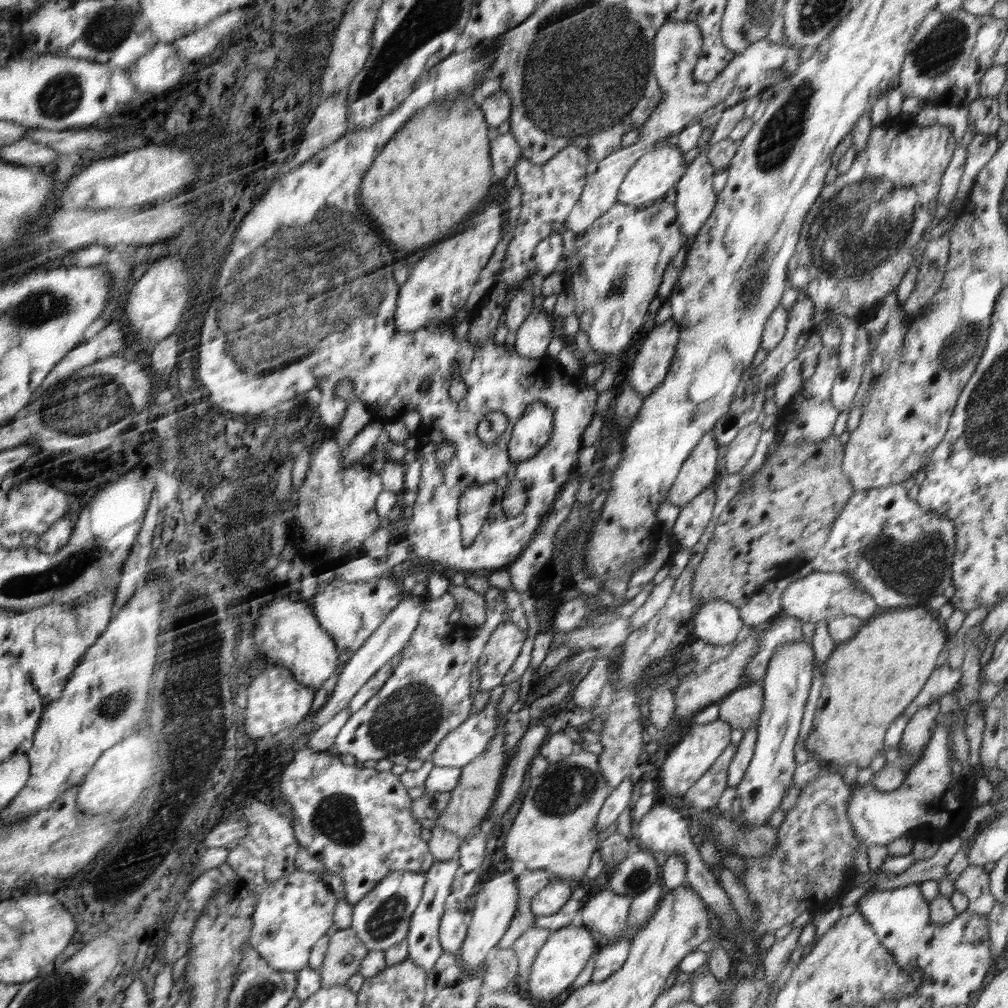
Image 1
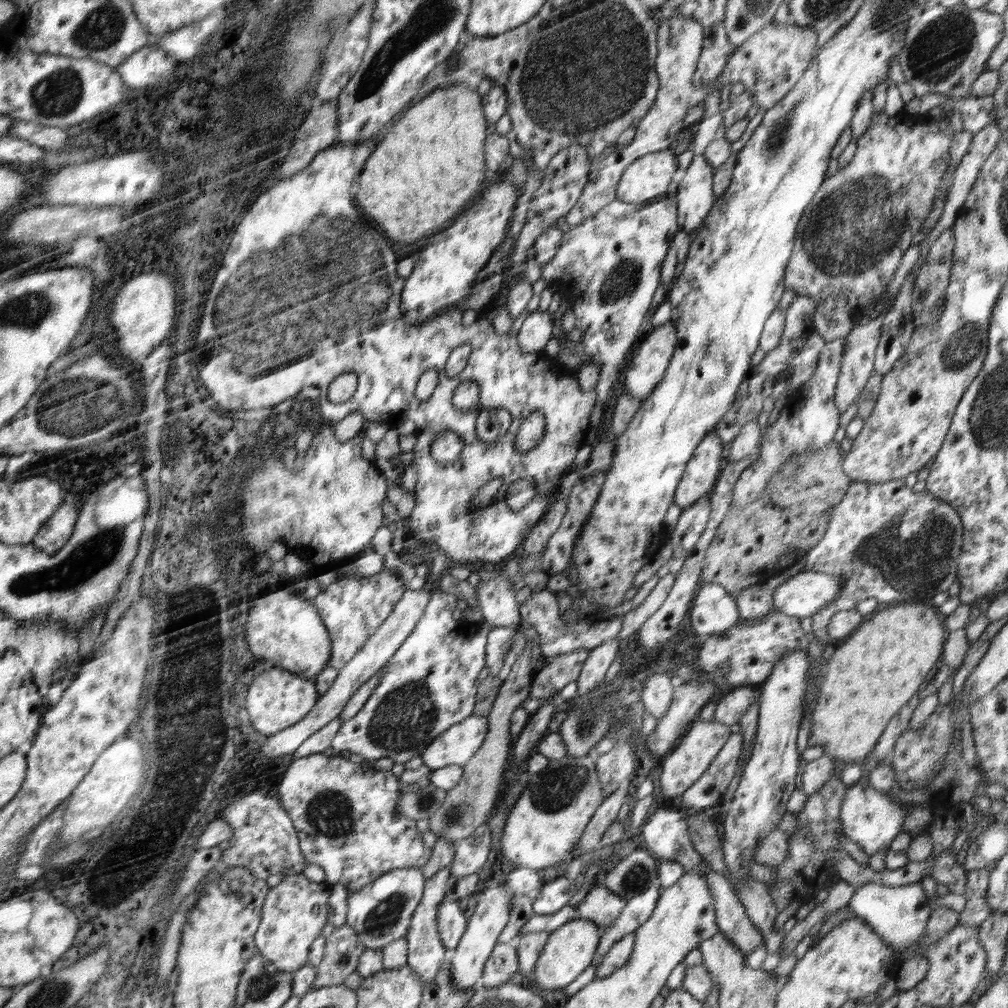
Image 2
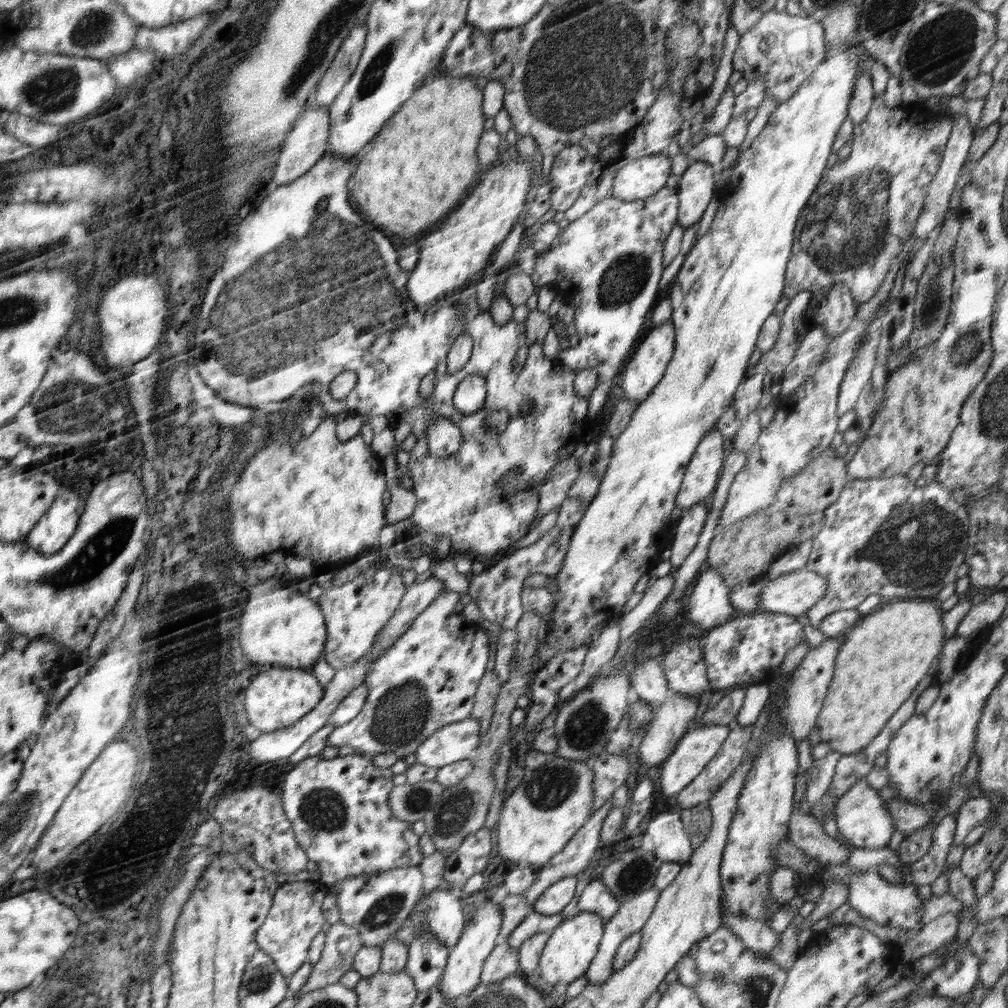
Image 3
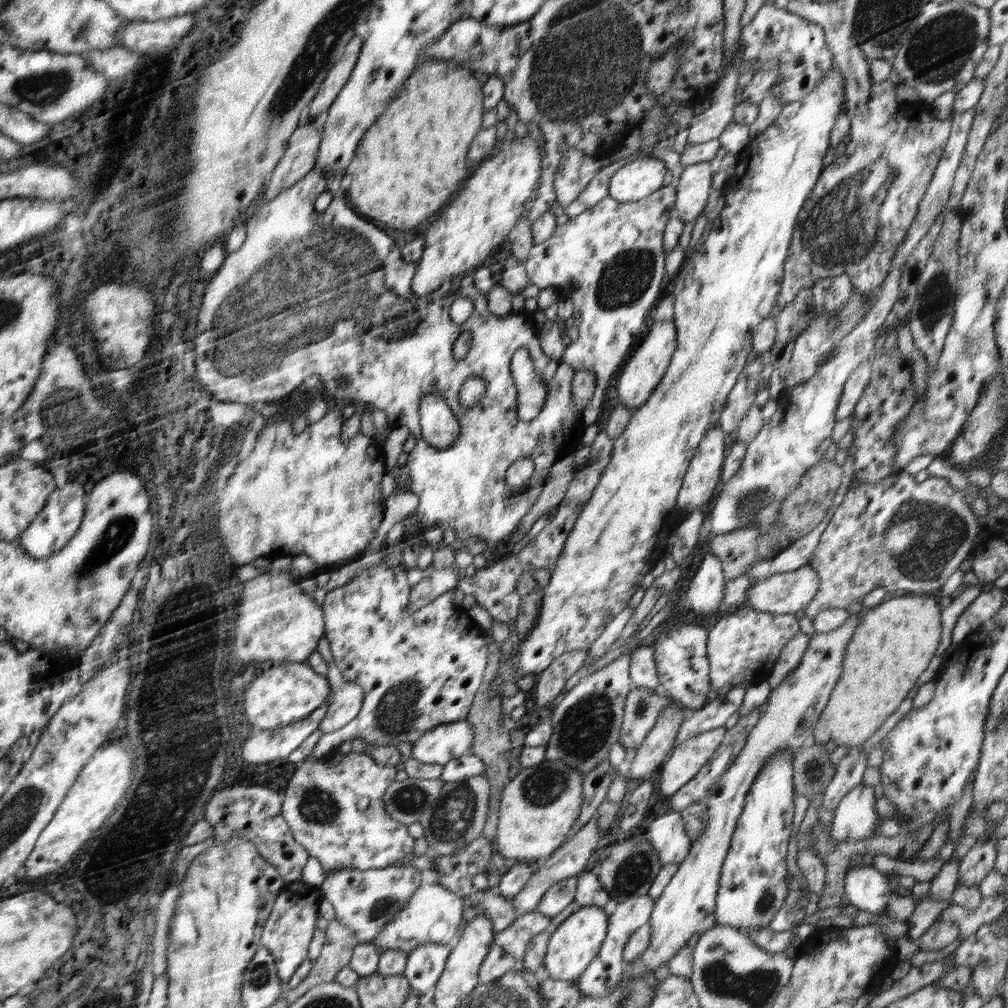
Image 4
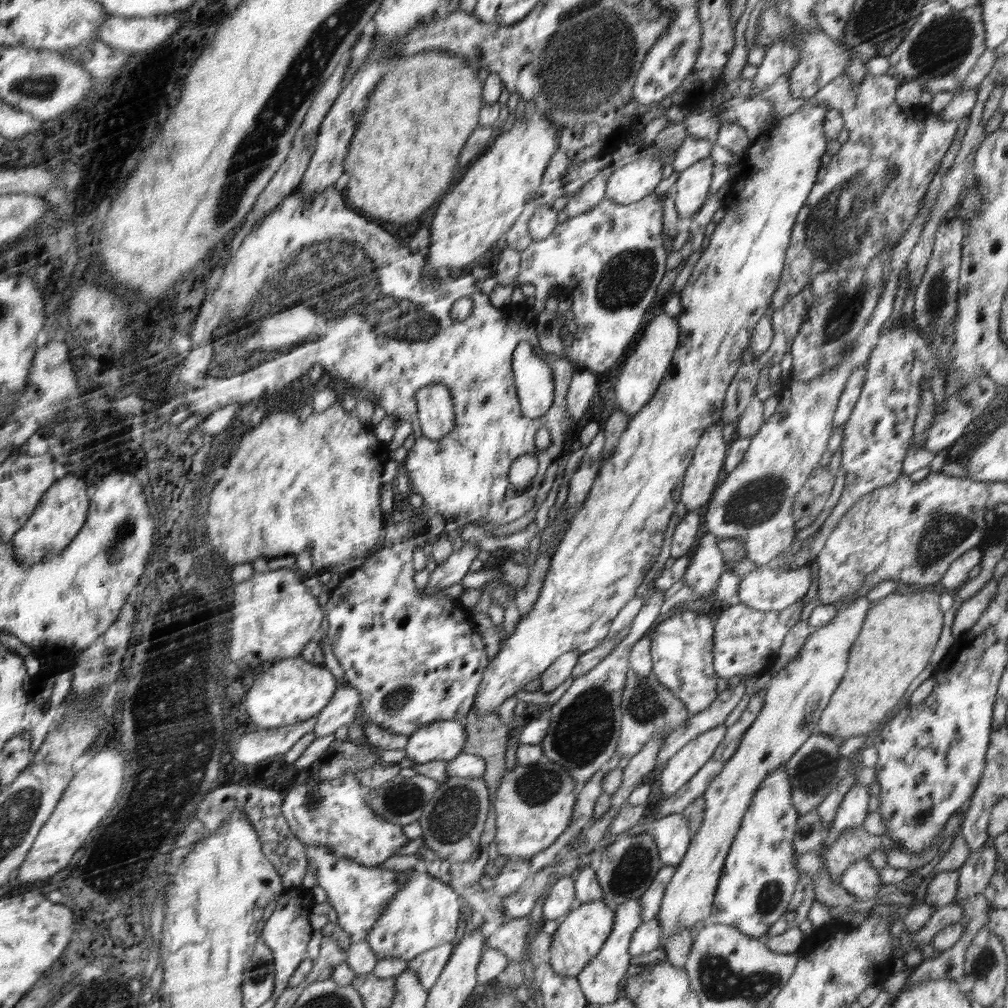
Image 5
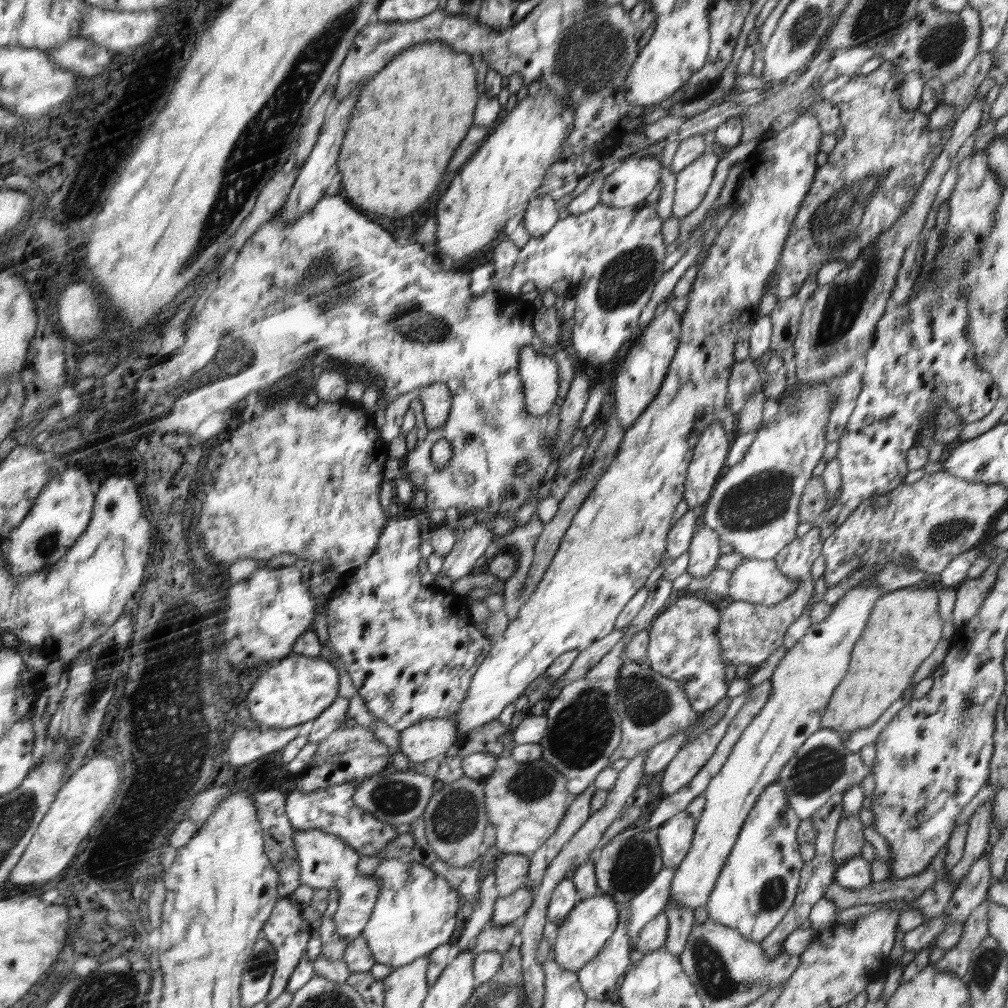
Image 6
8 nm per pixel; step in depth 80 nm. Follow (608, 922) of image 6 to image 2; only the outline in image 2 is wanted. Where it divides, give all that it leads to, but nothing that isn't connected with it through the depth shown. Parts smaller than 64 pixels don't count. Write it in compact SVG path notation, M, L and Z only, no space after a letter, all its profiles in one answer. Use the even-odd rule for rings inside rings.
M573 918L570 922L553 930L536 961L533 987L547 996L550 996L552 992L560 994L562 986L568 986L578 974L586 970L593 962L592 956L595 955L601 939L598 935L598 928L599 926L595 922L587 918Z

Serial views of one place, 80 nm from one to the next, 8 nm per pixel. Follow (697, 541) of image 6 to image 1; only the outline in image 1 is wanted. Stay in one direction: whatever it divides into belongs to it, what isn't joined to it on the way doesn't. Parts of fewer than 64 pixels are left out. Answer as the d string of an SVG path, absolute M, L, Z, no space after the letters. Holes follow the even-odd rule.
M711 596L696 609L692 620L696 638L714 646L734 643L744 626L739 609L717 596Z

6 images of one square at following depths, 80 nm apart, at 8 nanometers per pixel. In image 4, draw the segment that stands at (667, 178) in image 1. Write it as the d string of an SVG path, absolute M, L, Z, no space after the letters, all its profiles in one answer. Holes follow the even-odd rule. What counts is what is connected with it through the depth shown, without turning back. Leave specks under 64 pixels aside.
M642 156L622 166L611 178L609 195L620 202L632 202L651 195L664 184L666 166L654 156Z

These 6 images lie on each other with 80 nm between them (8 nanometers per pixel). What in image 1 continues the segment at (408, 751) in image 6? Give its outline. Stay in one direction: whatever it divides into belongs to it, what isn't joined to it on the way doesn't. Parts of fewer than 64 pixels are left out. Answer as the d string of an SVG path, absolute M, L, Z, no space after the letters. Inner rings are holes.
M500 685L491 690L490 700L480 712L471 714L471 716L454 731L446 736L432 753L430 761L434 767L466 767L472 760L482 755L484 751L491 746L491 740L495 738L499 730L499 720L497 719L497 708L504 694L504 686Z

